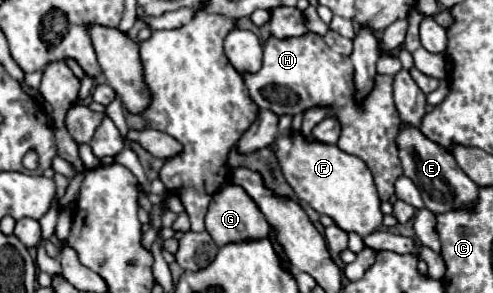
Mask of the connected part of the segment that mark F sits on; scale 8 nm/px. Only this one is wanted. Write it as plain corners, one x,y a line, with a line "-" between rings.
285,132
273,142
277,164
295,196
307,202
319,214
333,218
333,222
345,232
367,236
381,226
383,214
379,210
379,196
373,184
373,176
363,160
339,150
335,144
321,144
309,140
301,132

